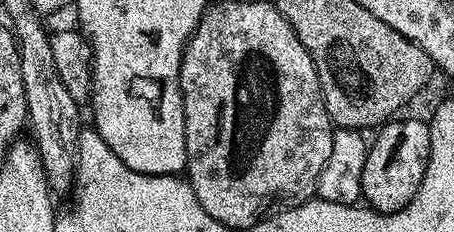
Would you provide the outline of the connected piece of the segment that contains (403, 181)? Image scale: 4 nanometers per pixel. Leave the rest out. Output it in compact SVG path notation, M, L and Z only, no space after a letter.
M410 117L407 121L391 119L377 130L378 138L369 142L364 159L362 197L365 204L377 213L395 213L408 203L412 195L420 191L424 171L430 158L430 126L425 120Z

